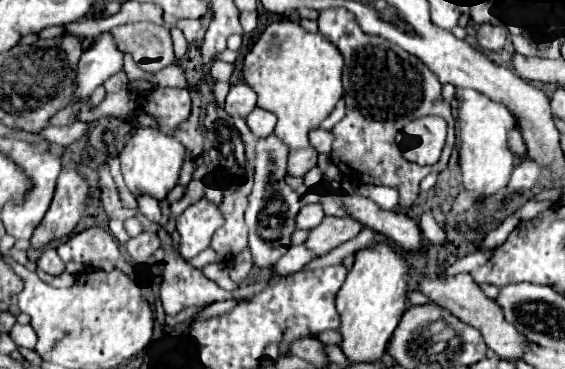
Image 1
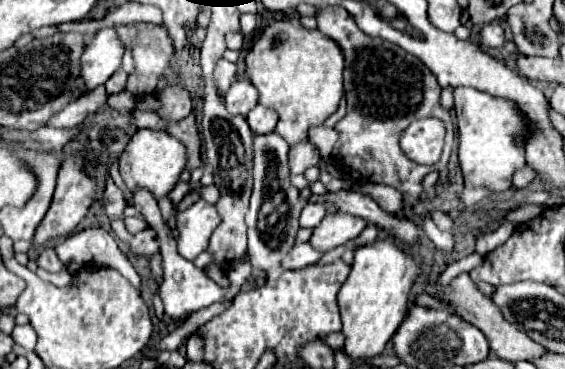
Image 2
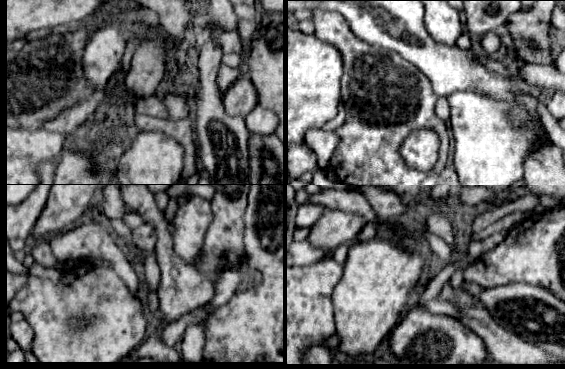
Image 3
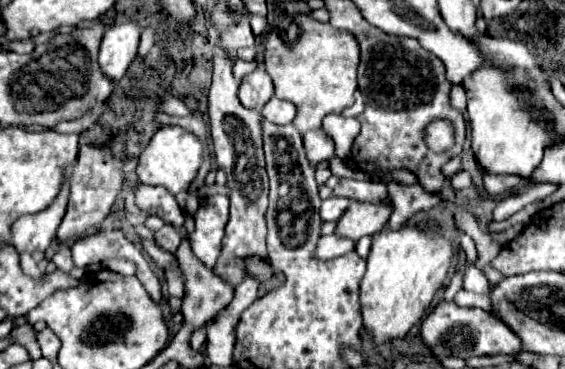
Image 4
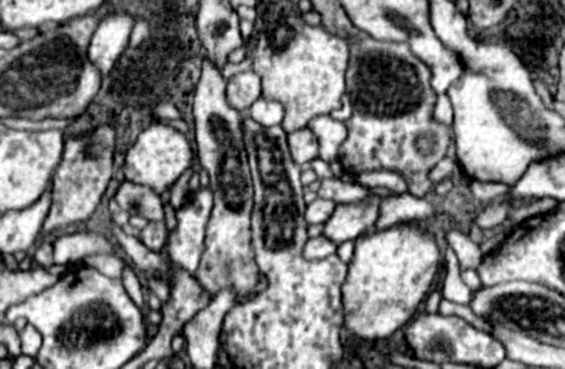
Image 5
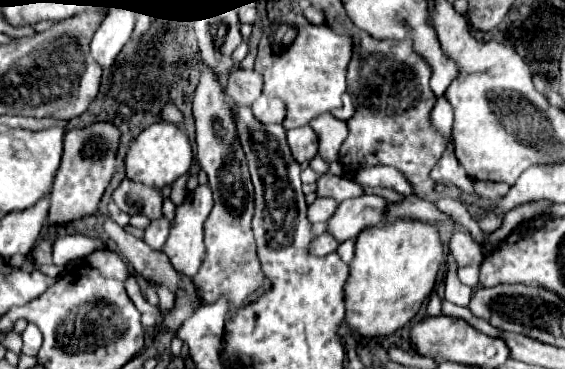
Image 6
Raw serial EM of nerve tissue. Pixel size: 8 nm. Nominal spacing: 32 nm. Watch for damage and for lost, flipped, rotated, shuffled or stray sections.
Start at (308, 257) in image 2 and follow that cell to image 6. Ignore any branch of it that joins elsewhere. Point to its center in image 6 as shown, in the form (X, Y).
(326, 244)

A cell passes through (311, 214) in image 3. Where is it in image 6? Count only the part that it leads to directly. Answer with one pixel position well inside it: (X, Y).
(322, 211)

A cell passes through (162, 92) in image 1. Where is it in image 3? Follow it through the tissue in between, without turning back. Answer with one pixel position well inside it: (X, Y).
(178, 110)

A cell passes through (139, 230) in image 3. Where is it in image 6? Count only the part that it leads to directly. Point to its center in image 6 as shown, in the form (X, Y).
(157, 235)

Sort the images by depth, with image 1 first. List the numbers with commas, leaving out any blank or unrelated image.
1, 2, 3, 4, 5, 6

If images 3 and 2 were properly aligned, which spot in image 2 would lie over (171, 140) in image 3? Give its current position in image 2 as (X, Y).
(173, 136)

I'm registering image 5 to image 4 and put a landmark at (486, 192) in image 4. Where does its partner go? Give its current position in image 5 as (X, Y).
(470, 200)

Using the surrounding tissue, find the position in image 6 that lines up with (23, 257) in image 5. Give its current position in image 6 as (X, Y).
(23, 257)

